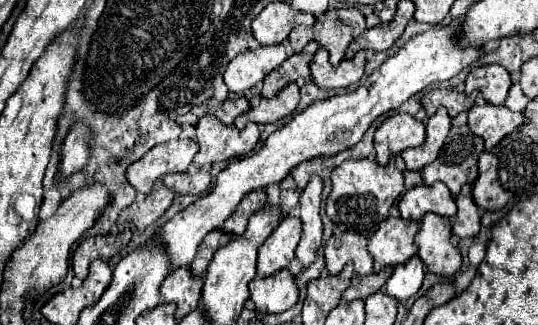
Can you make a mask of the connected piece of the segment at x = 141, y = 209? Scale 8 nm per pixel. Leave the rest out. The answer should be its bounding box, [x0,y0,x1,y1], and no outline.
[125,181,175,231]

